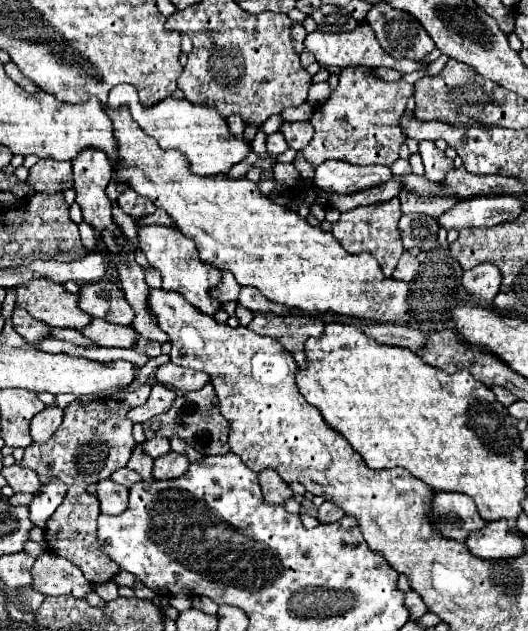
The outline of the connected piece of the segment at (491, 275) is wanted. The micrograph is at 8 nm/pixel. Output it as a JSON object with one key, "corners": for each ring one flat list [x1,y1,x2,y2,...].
{"corners":[[490,263,476,265,474,269,464,271,462,285,470,293,470,297,482,305,490,305,498,293,502,275,498,267,492,267]]}

